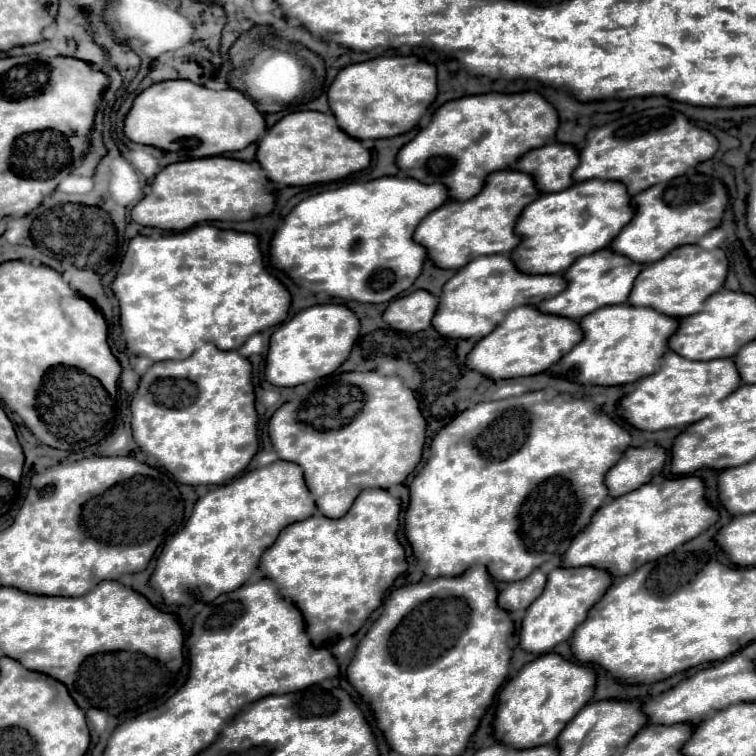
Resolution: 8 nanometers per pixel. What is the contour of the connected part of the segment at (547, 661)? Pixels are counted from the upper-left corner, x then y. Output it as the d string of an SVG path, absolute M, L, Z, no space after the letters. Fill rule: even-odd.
M547 652L527 662L519 674L505 684L499 694L495 736L513 748L533 748L553 744L555 736L563 732L563 724L579 712L595 694L597 672L591 666L569 662L555 652Z

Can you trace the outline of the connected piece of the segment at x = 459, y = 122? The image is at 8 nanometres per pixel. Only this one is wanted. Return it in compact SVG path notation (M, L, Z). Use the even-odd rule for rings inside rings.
M537 92L463 96L445 102L431 122L399 150L397 166L419 182L445 184L453 200L469 200L479 194L491 172L511 168L529 150L549 144L557 128L559 114L555 106Z

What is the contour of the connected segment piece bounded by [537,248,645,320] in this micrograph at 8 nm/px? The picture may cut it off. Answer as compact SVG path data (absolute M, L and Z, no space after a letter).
M611 248L599 250L589 256L581 256L575 260L575 264L565 272L567 278L567 290L561 294L543 300L537 308L547 314L555 316L565 316L571 320L581 320L583 316L609 306L609 304L625 304L627 302L627 292L631 292L631 284L635 282L635 276L639 276L639 268L645 268L639 262L633 262L627 256L615 254Z

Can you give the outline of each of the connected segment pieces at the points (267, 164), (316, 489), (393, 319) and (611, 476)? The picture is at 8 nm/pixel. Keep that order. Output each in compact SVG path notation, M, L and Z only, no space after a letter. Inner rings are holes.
M301 110L287 114L265 132L265 136L259 140L257 162L273 184L309 186L343 180L355 172L369 168L371 150L365 148L357 138L345 134L333 114Z
M339 372L339 374L319 378L319 380L313 380L309 384L299 386L297 394L289 402L285 402L271 416L271 420L269 420L269 436L271 436L273 448L277 450L281 460L295 462L295 464L299 464L303 468L307 486L309 486L313 498L315 498L315 504L317 504L319 512L329 516L329 518L341 518L341 516L347 514L347 510L351 508L351 504L355 502L355 498L359 496L361 490L365 490L365 488L391 488L391 486L403 484L407 480L407 476L419 466L419 462L423 458L423 446L425 446L425 438L427 438L427 420L425 420L425 416L423 416L423 412L419 408L419 400L417 400L415 392L409 390L399 376L383 376L379 372Z
M415 290L403 298L389 302L383 318L395 330L421 332L431 328L431 316L439 308L439 298L427 290Z
M647 446L647 448L629 448L621 460L607 472L605 484L609 494L623 496L661 474L667 462L667 452L663 446Z

